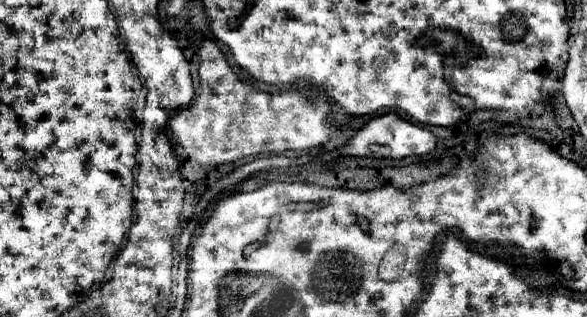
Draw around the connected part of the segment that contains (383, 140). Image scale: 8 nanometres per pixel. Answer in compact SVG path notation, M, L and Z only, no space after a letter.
M385 113L385 115L373 117L373 119L371 119L363 129L359 129L343 147L339 147L337 153L339 153L339 155L355 155L355 157L363 157L363 155L371 157L371 155L373 155L373 151L371 151L373 145L387 147L387 149L389 149L389 151L387 151L387 157L391 157L391 159L401 159L401 157L427 155L427 153L431 153L431 151L435 149L435 145L437 145L437 137L435 137L431 131L427 131L427 129L423 129L423 127L419 127L419 125L413 125L413 123L401 119L401 117L395 115L395 113Z

